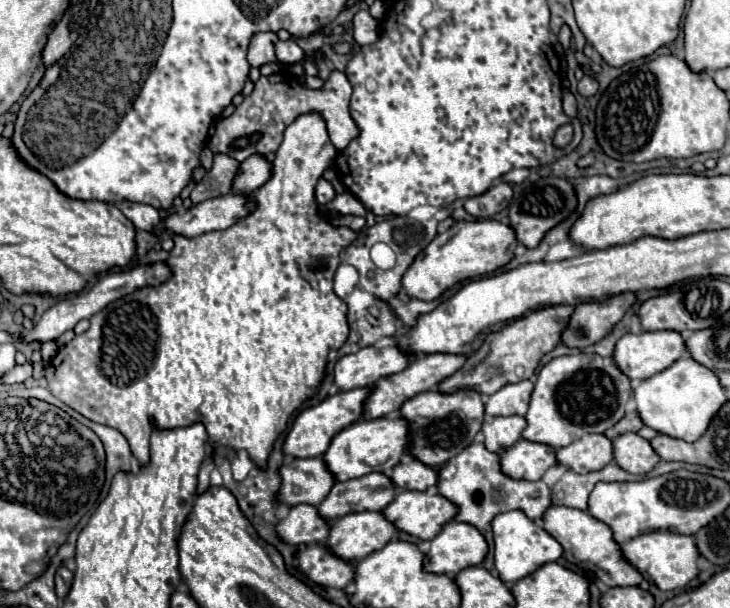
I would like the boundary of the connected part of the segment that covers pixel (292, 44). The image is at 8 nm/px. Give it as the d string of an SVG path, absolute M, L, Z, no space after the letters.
M279 40L277 44L275 44L275 56L277 56L277 60L281 62L281 64L293 64L293 62L297 62L297 60L301 60L301 56L303 56L305 52L297 46L297 42L295 40Z

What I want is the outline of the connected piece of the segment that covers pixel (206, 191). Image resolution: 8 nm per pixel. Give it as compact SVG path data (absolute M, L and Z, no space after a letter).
M215 156L213 168L205 174L205 178L193 188L191 202L197 206L203 200L225 196L233 190L233 180L239 172L239 162L229 156Z

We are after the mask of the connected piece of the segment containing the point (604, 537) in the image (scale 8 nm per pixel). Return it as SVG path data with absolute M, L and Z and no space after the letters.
M553 506L543 516L543 528L563 546L565 560L573 566L577 566L583 572L593 574L601 584L605 586L637 586L641 584L643 576L641 572L631 566L621 552L621 546L615 542L611 528L593 518L589 512L577 510L577 508L565 508L565 506Z

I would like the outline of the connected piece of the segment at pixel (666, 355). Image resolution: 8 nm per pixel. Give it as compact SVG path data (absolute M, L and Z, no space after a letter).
M665 330L665 332L641 332L641 334L625 334L615 348L615 362L625 372L631 380L645 380L649 376L655 376L657 372L663 372L673 364L675 360L681 358L681 354L687 352L687 344L683 336L675 330Z

